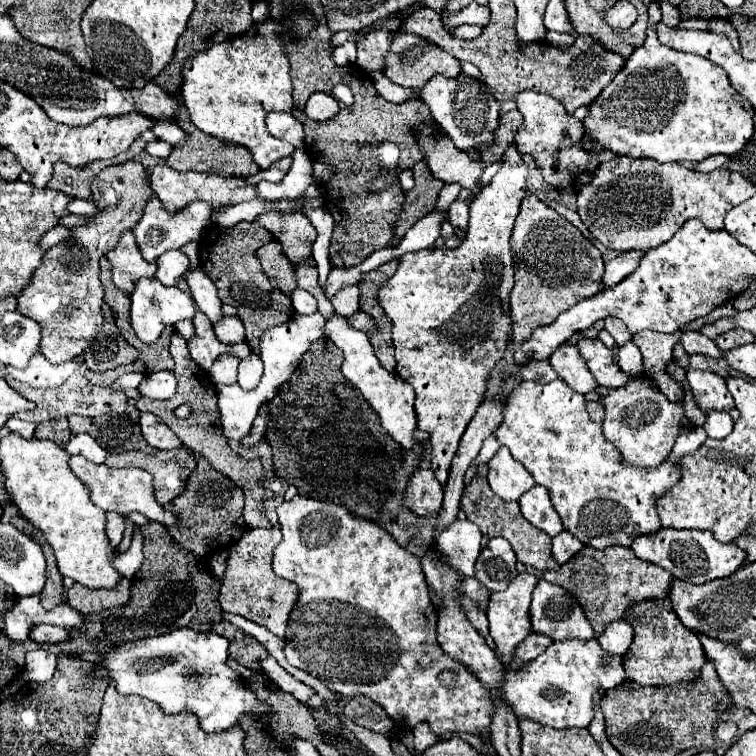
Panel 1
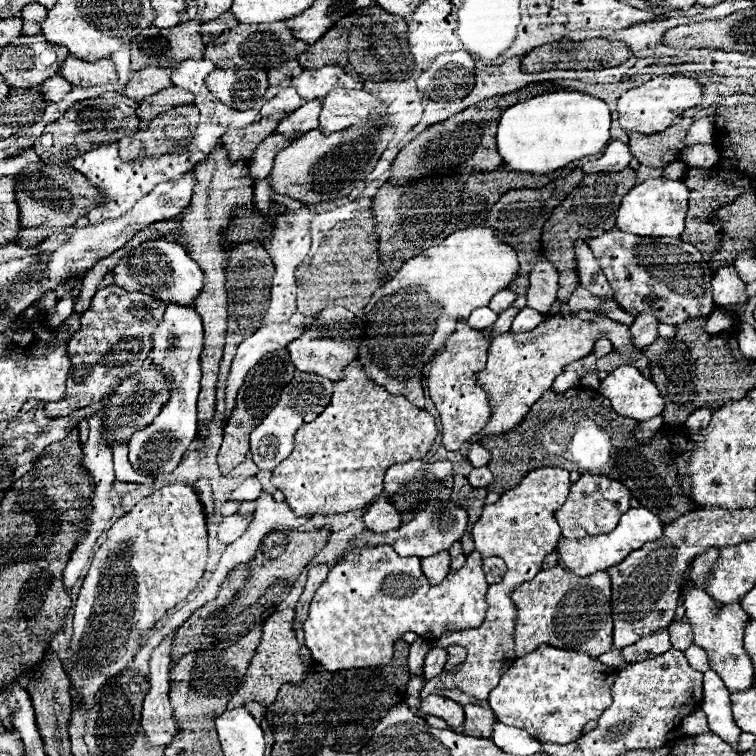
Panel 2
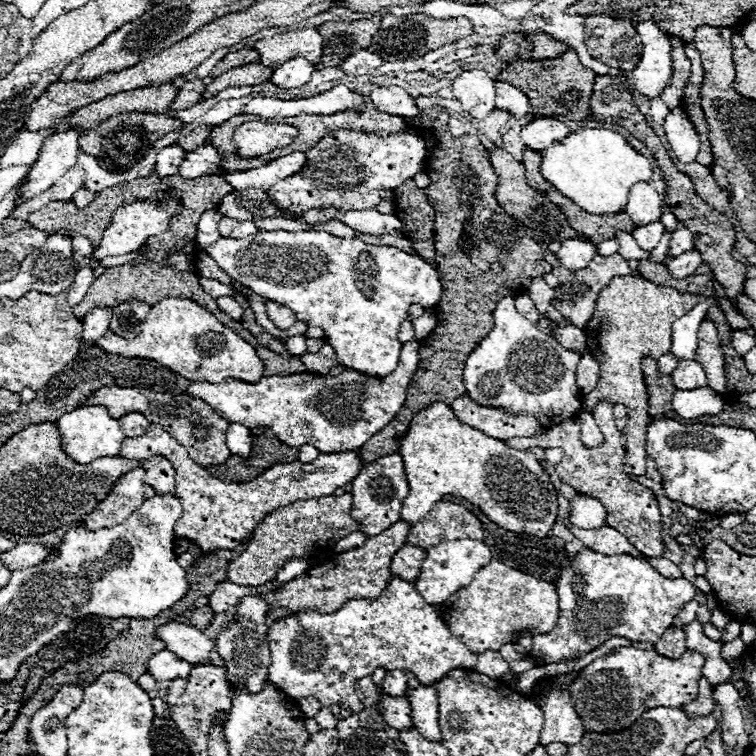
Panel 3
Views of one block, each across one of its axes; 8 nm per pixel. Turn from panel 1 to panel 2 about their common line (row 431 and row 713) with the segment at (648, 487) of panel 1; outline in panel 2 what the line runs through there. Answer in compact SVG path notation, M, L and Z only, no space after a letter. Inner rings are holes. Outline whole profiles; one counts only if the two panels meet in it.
M540 646L518 658L502 674L500 684L490 692L488 704L502 724L522 728L540 742L568 744L582 736L586 722L598 720L604 708L612 704L610 688L616 676L616 668L604 666L584 652ZM696 710L688 716L684 716L682 726L680 726L682 734L696 734L696 732L708 732L708 724L706 724L706 716L702 710Z

